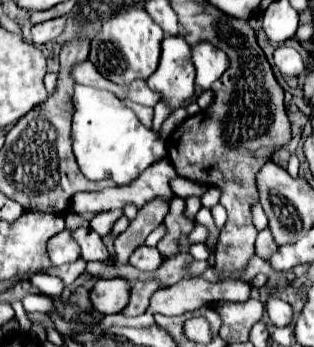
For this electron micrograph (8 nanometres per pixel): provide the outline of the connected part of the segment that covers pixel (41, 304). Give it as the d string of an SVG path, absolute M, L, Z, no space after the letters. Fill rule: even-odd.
M28 294L22 300L23 307L28 312L47 312L51 309L50 301L43 296Z

